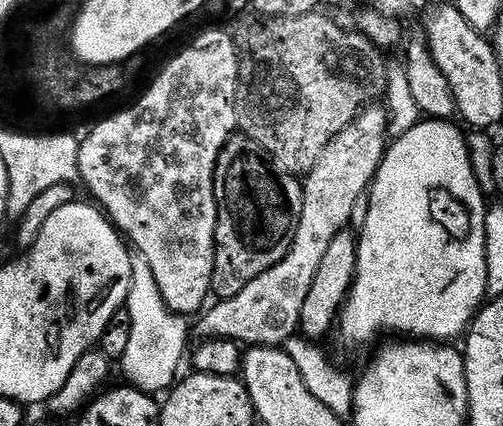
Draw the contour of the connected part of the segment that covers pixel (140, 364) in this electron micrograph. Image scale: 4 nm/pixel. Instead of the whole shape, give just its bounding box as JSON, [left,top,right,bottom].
[119,253,191,393]

